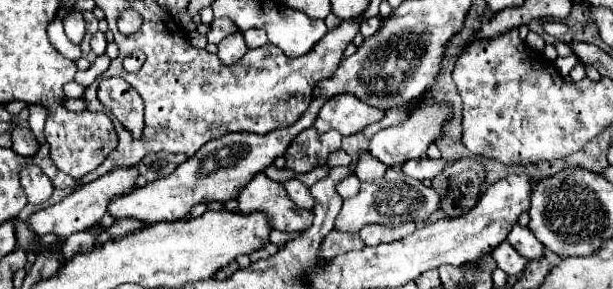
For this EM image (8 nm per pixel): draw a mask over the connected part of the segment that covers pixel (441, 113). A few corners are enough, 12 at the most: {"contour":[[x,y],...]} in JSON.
{"contour":[[449,104],[415,108],[371,138],[369,154],[387,166],[425,156]]}

